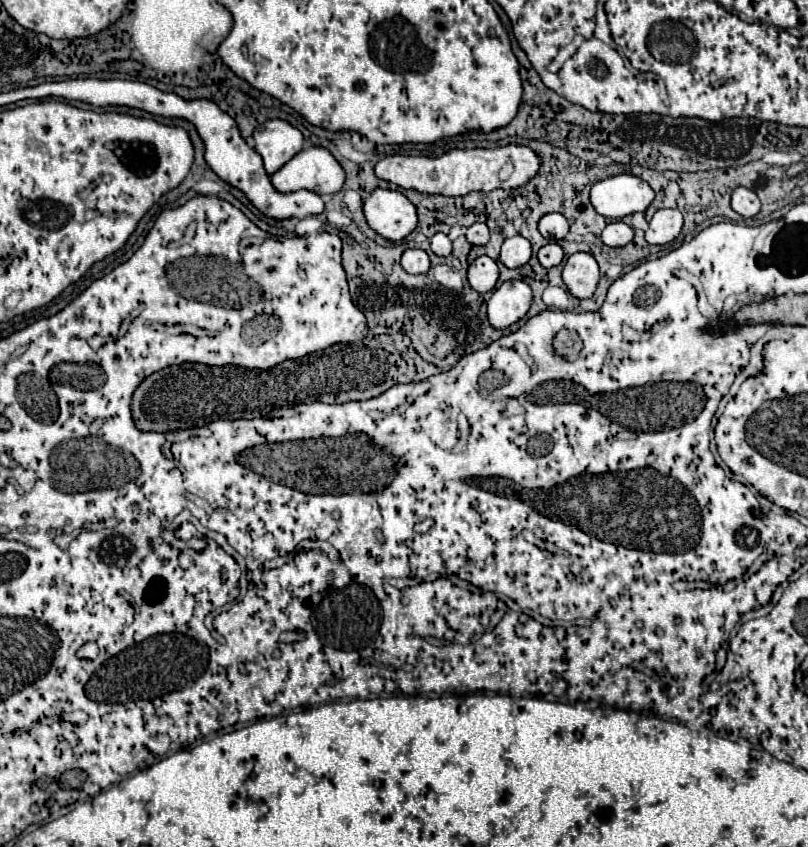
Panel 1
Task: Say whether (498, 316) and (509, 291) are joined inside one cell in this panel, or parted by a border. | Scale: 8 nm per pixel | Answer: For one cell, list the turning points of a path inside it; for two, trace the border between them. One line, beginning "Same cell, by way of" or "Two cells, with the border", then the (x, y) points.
Same cell, by way of (498, 302)

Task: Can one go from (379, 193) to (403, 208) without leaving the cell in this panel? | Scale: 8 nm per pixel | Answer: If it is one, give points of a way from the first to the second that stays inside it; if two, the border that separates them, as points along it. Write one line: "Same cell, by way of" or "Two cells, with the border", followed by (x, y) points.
Same cell, by way of (391, 203)

